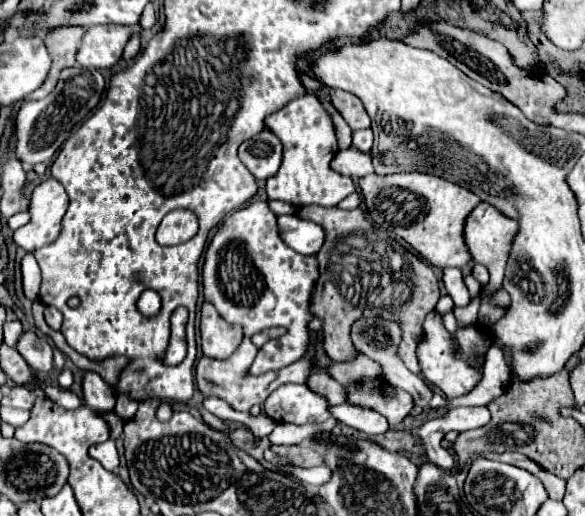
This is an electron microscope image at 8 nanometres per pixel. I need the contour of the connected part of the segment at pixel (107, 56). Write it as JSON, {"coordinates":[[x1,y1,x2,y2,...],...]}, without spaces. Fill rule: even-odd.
{"coordinates":[[89,27,77,51,77,63,87,69,111,69,123,57,123,47,129,41,129,35,133,35,129,27]]}

